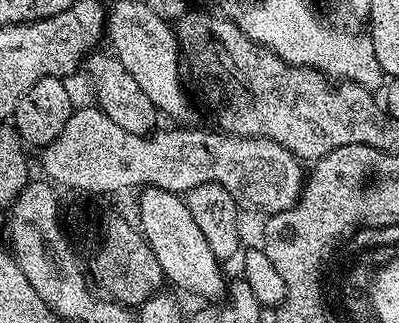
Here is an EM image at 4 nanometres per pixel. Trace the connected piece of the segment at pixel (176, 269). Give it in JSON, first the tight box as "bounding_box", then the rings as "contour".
{"bounding_box":[137,186,227,300],"contour":[[[154,186],[142,189],[140,194],[141,199],[137,202],[137,214],[141,217],[139,229],[151,244],[155,260],[159,260],[159,268],[163,268],[166,279],[174,282],[178,291],[190,290],[201,298],[209,298],[205,300],[220,299],[226,293],[227,278],[221,275],[222,263],[215,252],[211,252],[203,232],[199,232],[199,224],[195,224],[195,216],[191,216],[188,201]]]}

